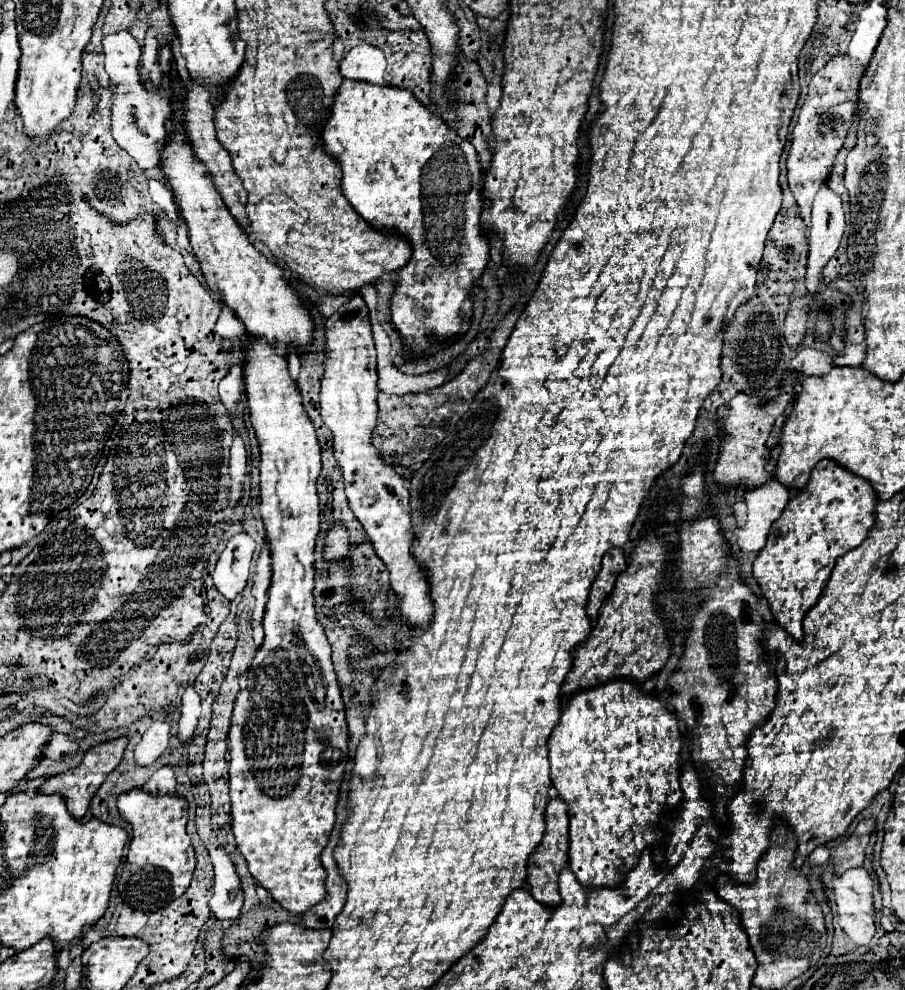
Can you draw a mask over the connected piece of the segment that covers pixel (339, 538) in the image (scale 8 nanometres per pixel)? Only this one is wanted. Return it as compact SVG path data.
M335 523L325 539L325 561L345 559L349 555L349 535L343 525Z

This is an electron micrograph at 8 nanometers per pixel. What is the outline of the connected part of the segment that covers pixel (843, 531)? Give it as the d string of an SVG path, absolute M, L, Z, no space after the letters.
M821 459L811 471L807 485L795 493L771 527L767 545L753 563L753 577L775 621L795 637L795 641L803 637L801 621L827 585L835 559L855 549L873 529L877 501L877 493L867 479L859 479L859 475L831 459Z

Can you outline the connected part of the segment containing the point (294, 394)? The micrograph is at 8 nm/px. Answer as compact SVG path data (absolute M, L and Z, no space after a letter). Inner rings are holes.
M251 339L249 341L249 351L247 351L247 365L245 365L245 391L247 391L247 399L249 399L249 409L251 409L251 425L255 429L255 435L259 439L259 449L261 449L261 517L267 529L267 537L269 537L269 549L271 549L271 587L269 587L269 595L267 595L267 607L265 607L265 619L263 619L263 629L265 629L265 639L263 645L259 647L253 665L249 667L249 671L245 673L245 689L239 691L237 701L235 701L235 709L233 709L233 717L231 717L231 727L229 727L229 735L227 735L227 745L229 745L229 795L231 795L231 817L233 817L233 835L237 841L237 849L241 851L241 855L247 861L249 873L253 875L253 879L265 887L273 899L287 909L293 915L303 915L307 909L311 909L313 905L317 905L325 895L327 895L327 887L323 885L323 881L327 879L327 871L321 865L321 851L325 849L331 829L335 825L335 809L337 809L337 793L339 793L339 785L343 779L343 771L349 759L349 749L347 749L347 721L345 721L345 703L341 697L341 687L337 683L337 675L331 663L331 645L325 637L325 627L321 625L321 621L317 619L317 609L315 609L315 597L313 597L313 587L315 587L315 539L319 535L319 499L317 499L317 491L315 491L315 483L321 471L321 453L319 453L319 441L313 429L313 423L309 421L303 405L301 405L301 395L299 395L299 387L293 383L293 379L287 373L287 359L283 355L279 355L267 341L263 339Z

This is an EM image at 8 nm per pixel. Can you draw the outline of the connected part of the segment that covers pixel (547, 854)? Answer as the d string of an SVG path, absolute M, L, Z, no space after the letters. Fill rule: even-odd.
M553 797L547 803L545 809L545 835L543 841L537 845L537 849L531 853L527 861L527 883L531 887L531 895L549 907L557 907L561 903L559 891L557 891L557 877L559 871L567 865L567 851L569 851L569 817L567 817L567 805L561 797Z

